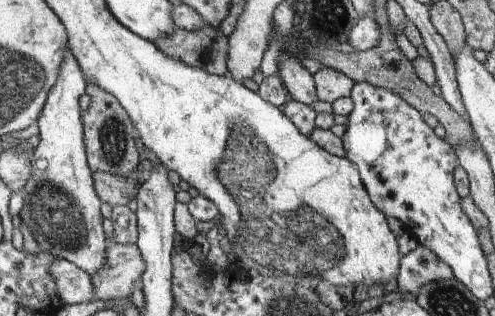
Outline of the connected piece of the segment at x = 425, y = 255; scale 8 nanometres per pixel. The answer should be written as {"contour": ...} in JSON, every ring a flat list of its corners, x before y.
{"contour":[[419,245,401,260,401,269,397,276,398,290,418,295,420,286,425,282,452,277,451,268,443,260,425,246]]}

